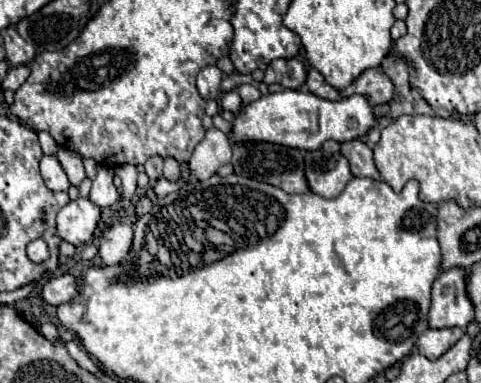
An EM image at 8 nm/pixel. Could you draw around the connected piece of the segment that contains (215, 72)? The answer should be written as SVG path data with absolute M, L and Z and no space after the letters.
M216 65L204 67L196 77L196 85L198 85L200 95L206 101L208 99L218 99L220 97L220 81L222 81L222 71Z

